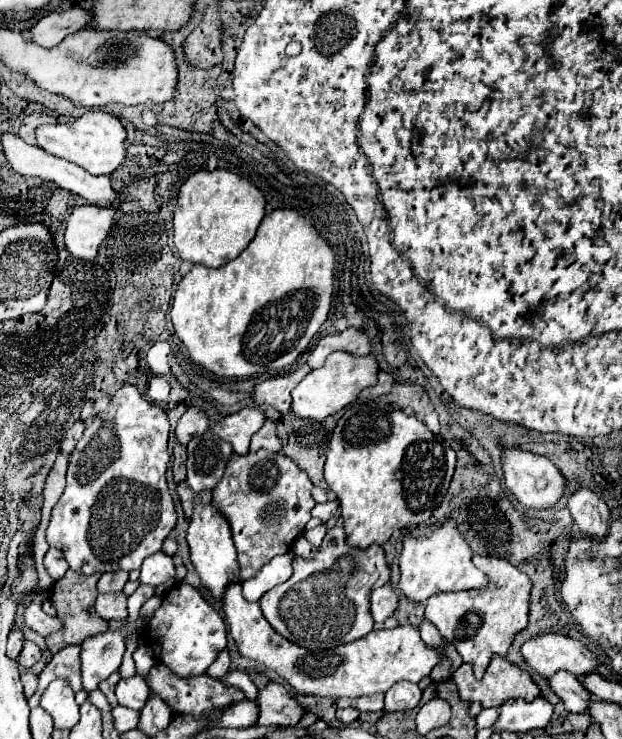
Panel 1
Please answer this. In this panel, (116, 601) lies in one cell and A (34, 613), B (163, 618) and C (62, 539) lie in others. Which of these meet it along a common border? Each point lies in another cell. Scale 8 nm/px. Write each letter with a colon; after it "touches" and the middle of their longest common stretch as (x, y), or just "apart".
A: apart
B: apart
C: apart

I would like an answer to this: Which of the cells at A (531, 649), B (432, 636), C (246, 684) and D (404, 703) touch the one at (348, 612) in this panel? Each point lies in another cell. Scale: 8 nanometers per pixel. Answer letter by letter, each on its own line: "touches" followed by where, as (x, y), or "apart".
A: apart
B: apart
C: apart
D: apart

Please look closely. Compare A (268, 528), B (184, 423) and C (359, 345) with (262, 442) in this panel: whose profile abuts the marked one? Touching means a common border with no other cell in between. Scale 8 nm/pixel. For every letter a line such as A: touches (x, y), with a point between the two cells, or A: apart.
A: touches (266, 450)
B: apart
C: apart

